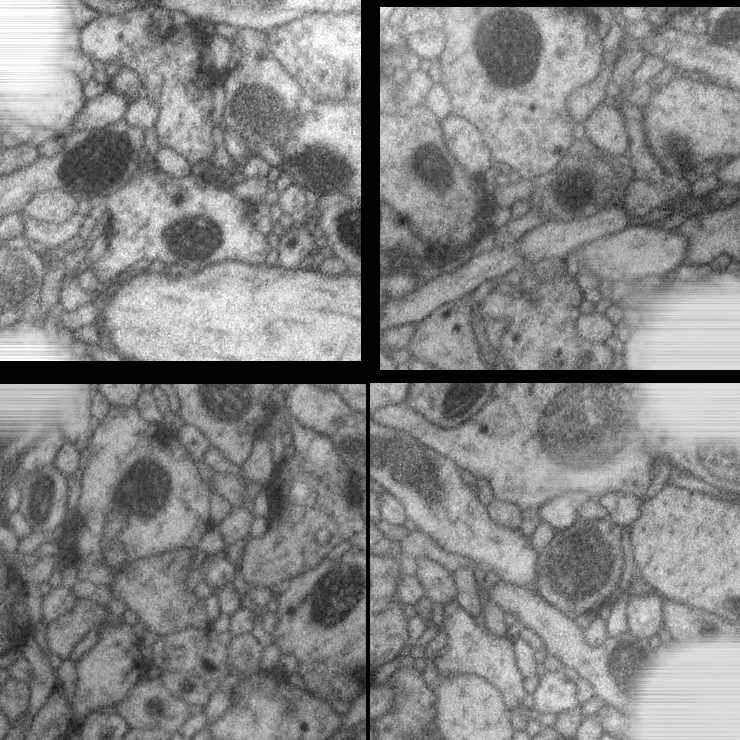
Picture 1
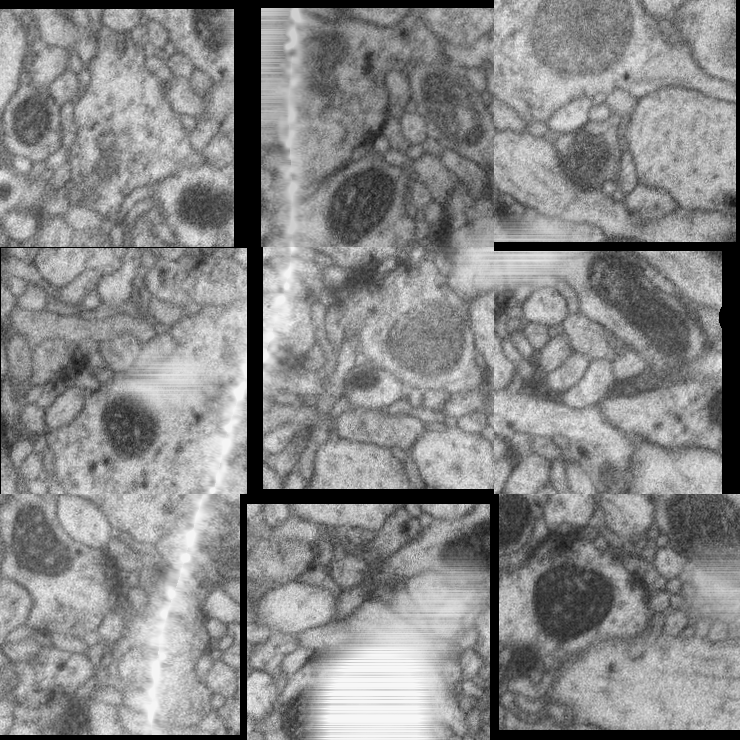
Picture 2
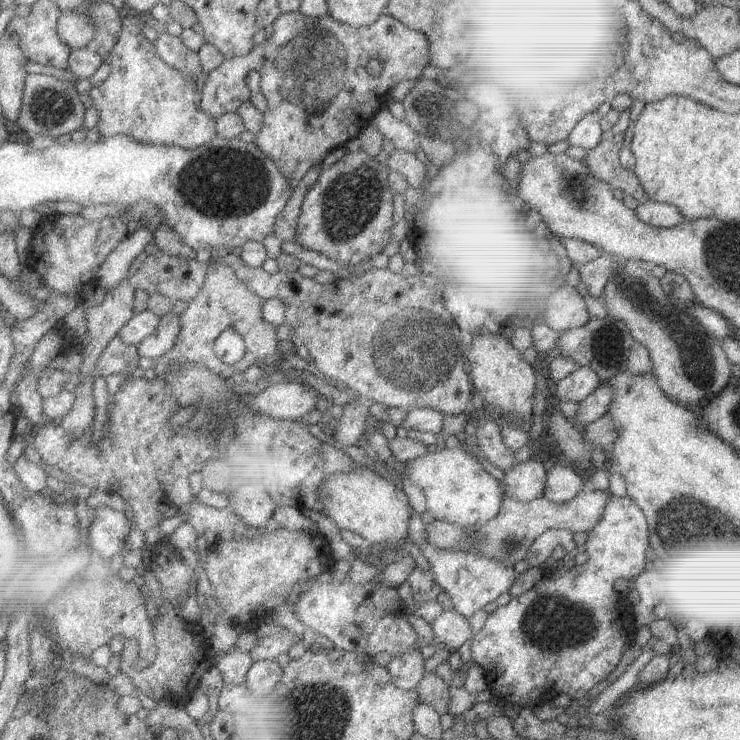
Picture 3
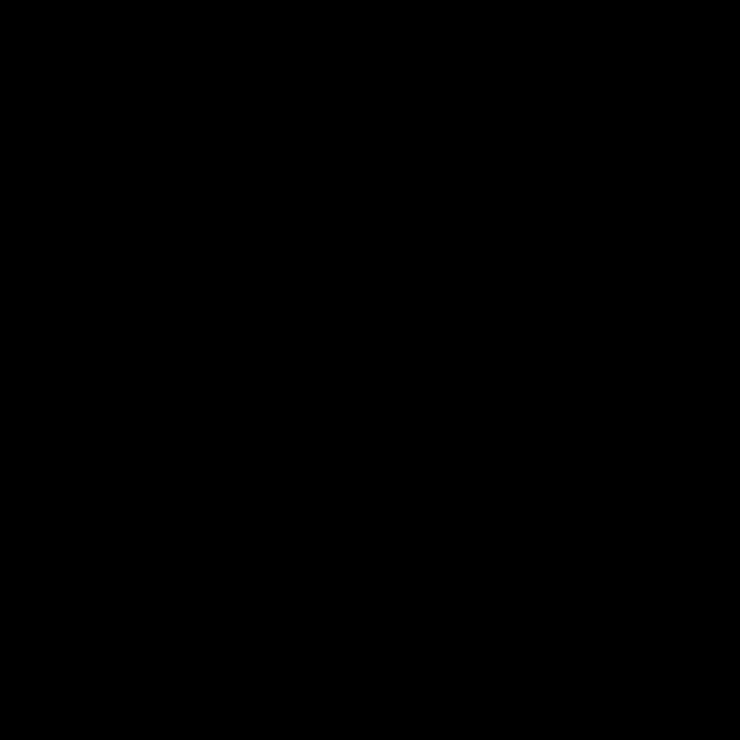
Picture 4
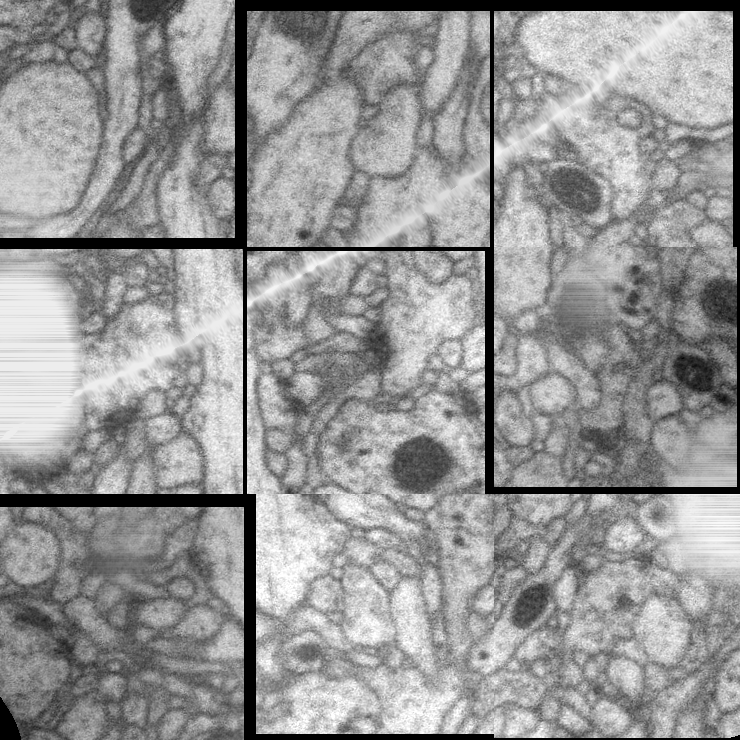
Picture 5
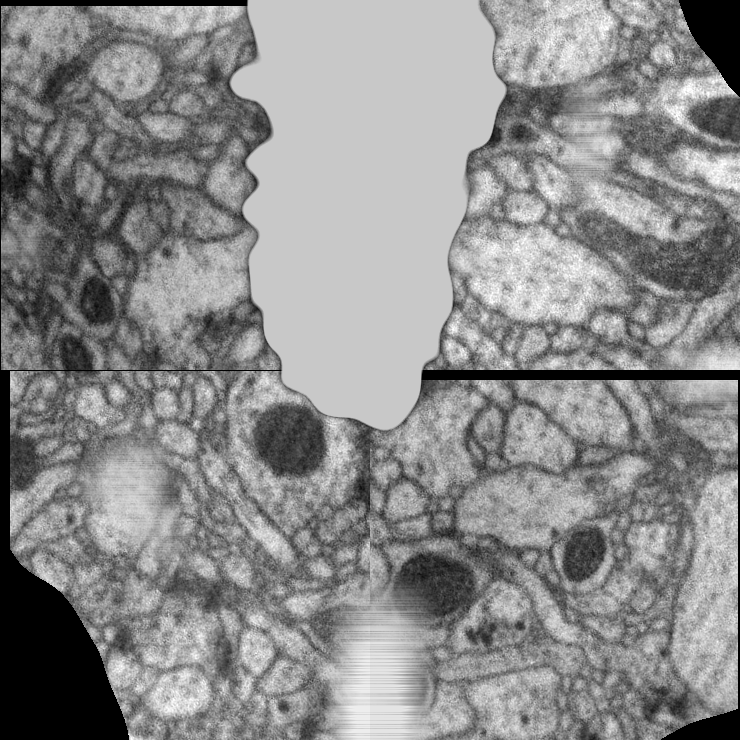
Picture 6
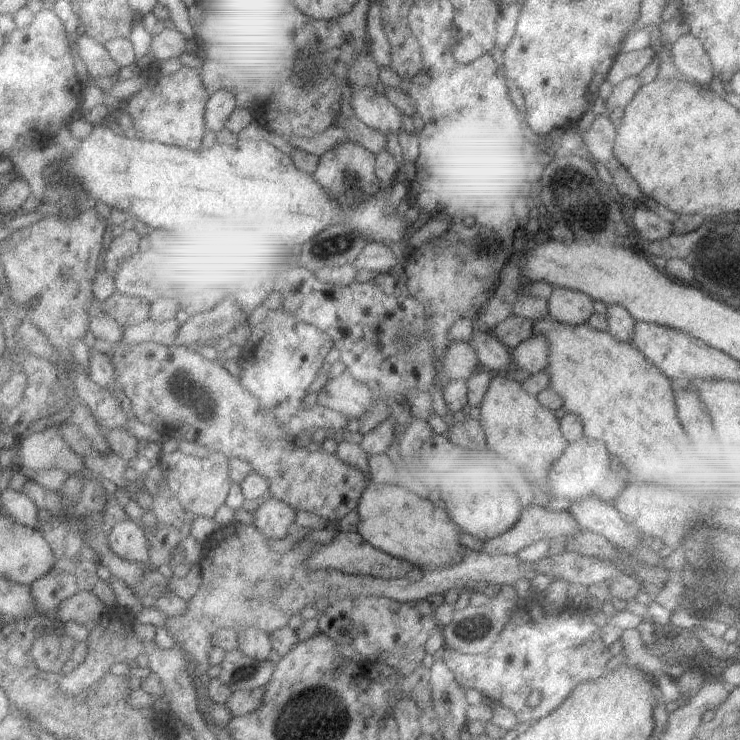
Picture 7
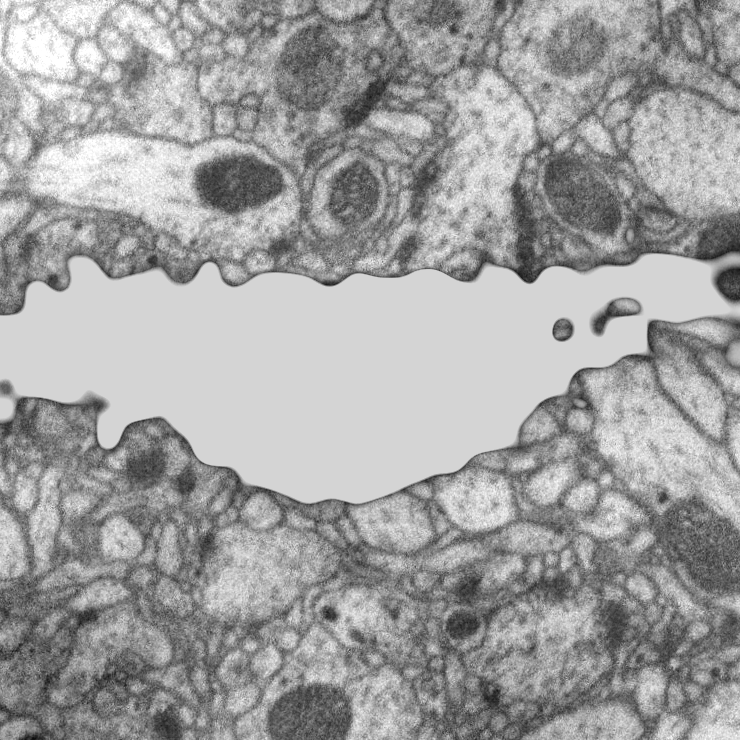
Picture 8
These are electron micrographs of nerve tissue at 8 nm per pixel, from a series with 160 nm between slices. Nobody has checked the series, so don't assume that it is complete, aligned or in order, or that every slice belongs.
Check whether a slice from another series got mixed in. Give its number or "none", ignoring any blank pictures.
none

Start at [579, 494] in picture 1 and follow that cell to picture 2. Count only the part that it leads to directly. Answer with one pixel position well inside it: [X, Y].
[567, 119]

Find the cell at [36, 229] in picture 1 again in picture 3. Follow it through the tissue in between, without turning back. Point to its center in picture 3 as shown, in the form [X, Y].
[452, 629]

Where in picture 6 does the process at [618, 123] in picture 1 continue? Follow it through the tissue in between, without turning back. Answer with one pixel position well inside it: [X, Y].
[370, 564]

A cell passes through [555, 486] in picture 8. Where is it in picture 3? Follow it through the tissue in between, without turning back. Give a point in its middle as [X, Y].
[525, 480]

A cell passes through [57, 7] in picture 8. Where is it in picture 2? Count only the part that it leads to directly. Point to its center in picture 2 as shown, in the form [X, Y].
[52, 62]

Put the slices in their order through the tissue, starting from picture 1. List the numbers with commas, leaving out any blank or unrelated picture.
1, 2, 3, 8, 7, 5, 6

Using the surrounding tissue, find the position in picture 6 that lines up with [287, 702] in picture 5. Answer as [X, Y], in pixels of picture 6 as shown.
[16, 338]

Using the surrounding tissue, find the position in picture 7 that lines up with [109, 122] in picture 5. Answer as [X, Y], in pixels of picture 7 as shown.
[676, 216]

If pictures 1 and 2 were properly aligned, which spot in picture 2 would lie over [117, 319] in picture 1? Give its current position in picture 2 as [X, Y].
[503, 677]

